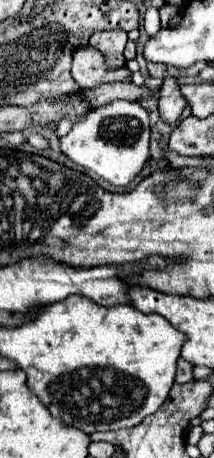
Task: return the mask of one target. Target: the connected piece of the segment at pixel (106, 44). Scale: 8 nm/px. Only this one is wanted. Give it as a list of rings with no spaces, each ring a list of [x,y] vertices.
[[[98,32],[90,38],[90,46],[102,52],[104,62],[108,68],[122,68],[124,66],[124,46],[126,46],[126,32]]]

